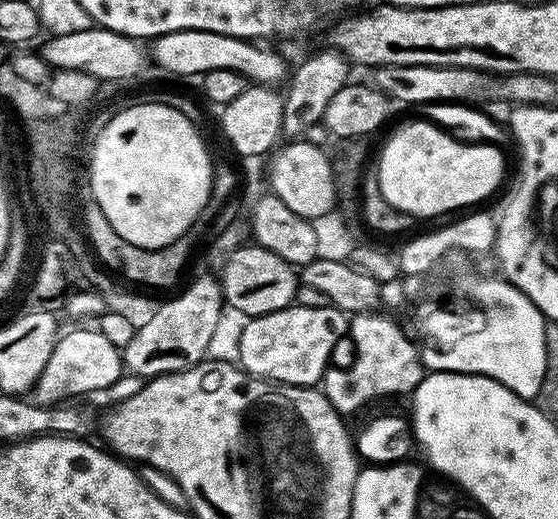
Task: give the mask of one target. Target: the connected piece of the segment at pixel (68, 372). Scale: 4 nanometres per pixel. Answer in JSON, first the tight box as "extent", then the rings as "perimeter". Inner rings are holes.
{"extent":[31,328,124,407],"perimeter":[[[98,328],[73,329],[58,338],[47,366],[40,374],[31,395],[41,407],[64,404],[77,395],[103,391],[113,386],[124,374],[120,348],[111,344]]]}

